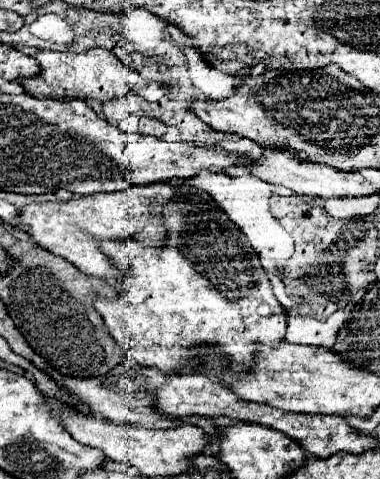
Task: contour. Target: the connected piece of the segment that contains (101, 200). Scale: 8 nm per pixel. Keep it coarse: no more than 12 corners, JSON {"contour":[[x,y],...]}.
{"contour":[[166,183],[30,203],[16,223],[82,273],[120,279],[98,241],[156,245]]}

